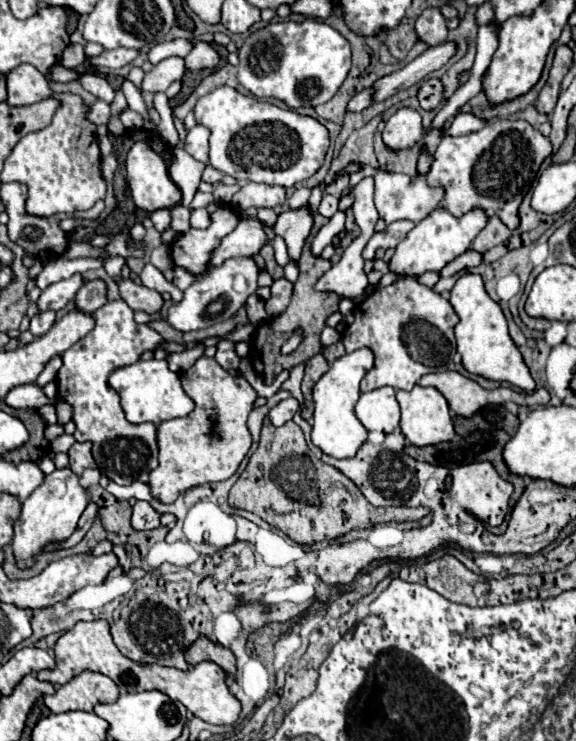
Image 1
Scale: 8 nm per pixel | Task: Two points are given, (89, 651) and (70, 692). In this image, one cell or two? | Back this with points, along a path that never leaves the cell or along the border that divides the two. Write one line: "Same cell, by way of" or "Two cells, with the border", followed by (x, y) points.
Two cells, with the border (56, 688), (72, 680), (74, 676), (89, 670), (101, 672), (109, 676), (118, 686), (120, 694)

